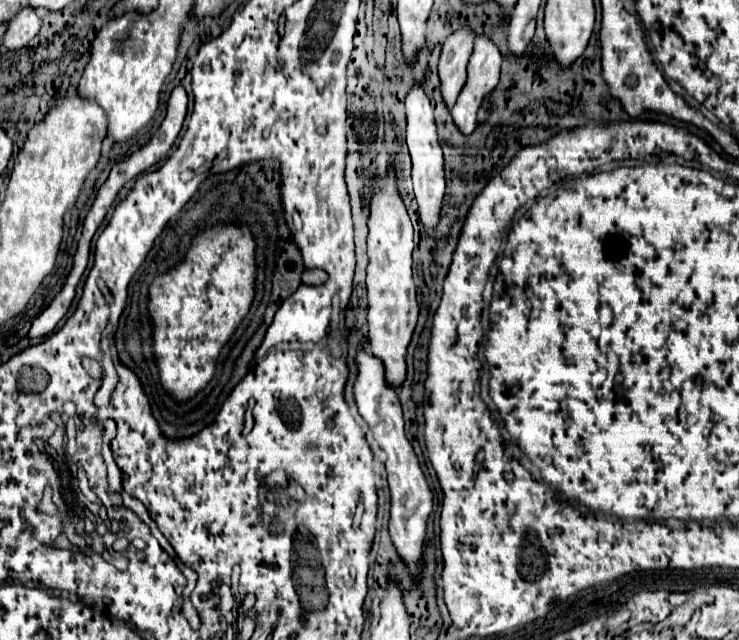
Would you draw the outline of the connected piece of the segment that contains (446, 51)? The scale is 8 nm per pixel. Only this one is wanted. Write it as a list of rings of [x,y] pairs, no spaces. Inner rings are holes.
[[[459,29],[447,37],[443,43],[441,59],[439,59],[439,79],[441,79],[441,97],[443,103],[451,109],[459,91],[467,79],[467,63],[473,53],[475,33],[469,29]]]

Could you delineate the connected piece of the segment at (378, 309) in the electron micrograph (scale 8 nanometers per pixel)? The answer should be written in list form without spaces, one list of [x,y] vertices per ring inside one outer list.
[[[395,173],[375,179],[375,195],[371,201],[369,215],[369,237],[367,237],[367,321],[369,321],[369,349],[383,361],[385,383],[393,389],[401,389],[407,379],[407,347],[411,343],[419,305],[415,299],[415,283],[411,277],[411,251],[413,251],[413,227],[405,211],[403,199],[395,187]]]

